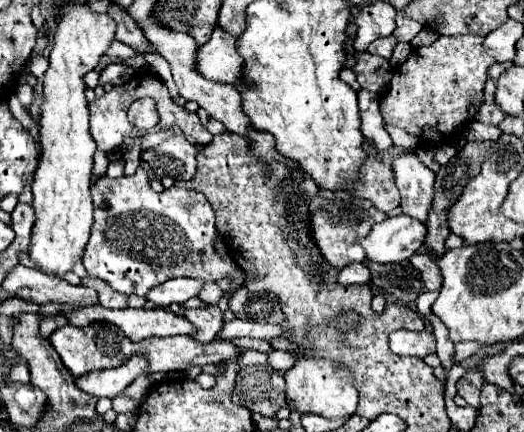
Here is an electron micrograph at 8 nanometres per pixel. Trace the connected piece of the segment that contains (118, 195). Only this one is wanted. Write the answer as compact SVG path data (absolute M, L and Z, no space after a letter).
M141 161L133 177L101 177L91 187L91 195L95 201L95 225L91 229L91 237L83 255L83 265L91 277L99 277L107 281L113 289L127 295L145 295L153 287L163 285L173 277L195 277L205 281L219 281L227 275L231 279L241 277L239 265L235 261L221 259L213 243L219 237L215 229L215 211L211 203L193 189L165 189L161 193L153 191L149 185L147 163Z

